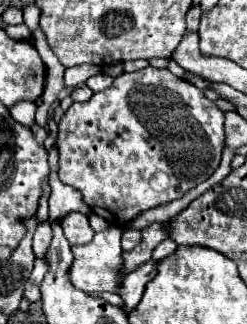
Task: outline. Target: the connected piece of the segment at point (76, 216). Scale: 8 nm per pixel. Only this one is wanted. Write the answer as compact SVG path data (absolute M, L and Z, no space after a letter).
M70 212L62 218L62 228L72 246L84 246L86 242L92 242L94 230L88 224L88 216L80 212Z

